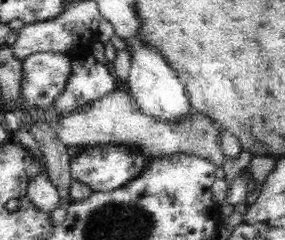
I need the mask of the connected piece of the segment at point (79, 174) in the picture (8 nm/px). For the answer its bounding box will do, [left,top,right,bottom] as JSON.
[70,144,151,192]

